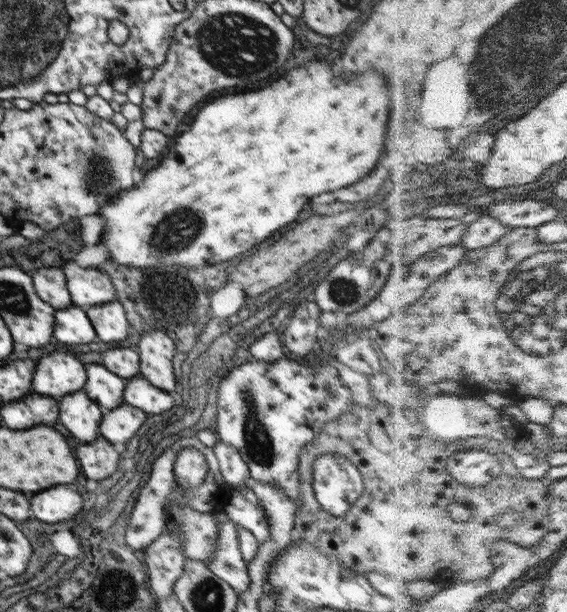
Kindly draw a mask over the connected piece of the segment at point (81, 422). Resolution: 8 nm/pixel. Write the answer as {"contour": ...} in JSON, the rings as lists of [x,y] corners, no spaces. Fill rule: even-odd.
{"contour":[[[83,390],[65,395],[60,401],[60,423],[80,441],[92,443],[100,435],[104,410]]]}

